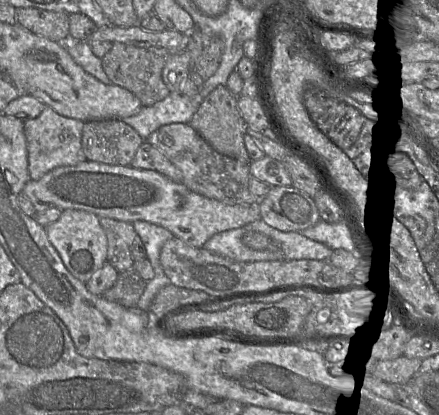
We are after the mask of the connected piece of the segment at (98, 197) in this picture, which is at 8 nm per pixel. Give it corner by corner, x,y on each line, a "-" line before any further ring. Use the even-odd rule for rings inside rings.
90,160
54,168
39,180
29,179
22,193
33,204
36,213
57,207
62,211
83,210
98,217
131,223
146,221
164,227
174,237
195,248
202,248
217,233
261,219
259,205
226,204
200,195
155,170

